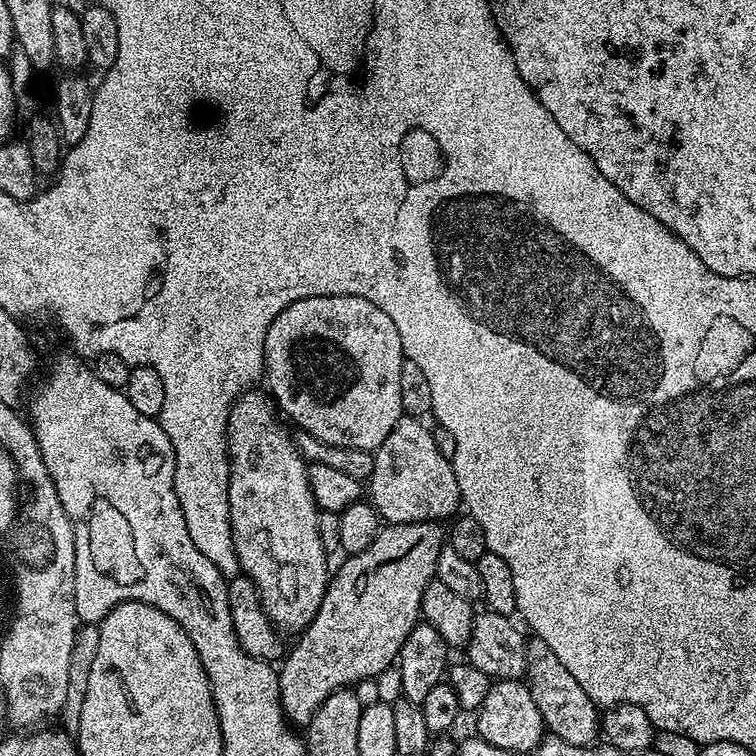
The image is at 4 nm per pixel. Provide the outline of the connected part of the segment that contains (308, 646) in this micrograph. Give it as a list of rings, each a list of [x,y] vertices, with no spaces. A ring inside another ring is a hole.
[[[439,523],[388,524],[381,527],[380,533],[374,542],[370,542],[370,546],[366,546],[366,550],[356,556],[348,556],[337,572],[335,569],[318,606],[318,614],[314,614],[307,628],[299,633],[297,640],[300,641],[293,648],[291,645],[278,668],[280,705],[289,725],[307,726],[318,706],[322,706],[330,694],[351,689],[362,680],[375,680],[382,670],[397,663],[402,642],[406,642],[406,634],[410,634],[410,630],[421,619],[422,594],[436,575],[438,554],[445,544],[446,532]]]

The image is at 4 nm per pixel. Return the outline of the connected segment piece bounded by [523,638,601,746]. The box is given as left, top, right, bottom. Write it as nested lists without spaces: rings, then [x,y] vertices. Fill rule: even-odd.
[[[532,638],[526,646],[526,670],[523,679],[530,690],[530,698],[534,698],[534,706],[538,706],[538,714],[542,714],[544,727],[549,733],[566,742],[574,742],[574,746],[591,744],[600,732],[601,713],[598,706],[578,686],[570,670],[562,666],[562,662],[546,642]],[[596,736],[596,737],[595,737]]]

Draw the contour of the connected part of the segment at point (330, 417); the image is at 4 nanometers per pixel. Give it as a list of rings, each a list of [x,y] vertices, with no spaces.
[[[311,296],[286,306],[286,310],[282,310],[282,314],[278,314],[278,318],[274,318],[274,322],[270,322],[264,347],[264,370],[266,384],[268,380],[269,386],[267,385],[267,387],[270,389],[272,399],[282,409],[283,415],[293,425],[297,424],[295,427],[299,431],[308,432],[315,440],[319,440],[321,444],[328,444],[331,448],[357,448],[372,452],[380,448],[382,442],[386,442],[390,430],[394,430],[394,426],[404,415],[398,378],[402,374],[402,362],[405,358],[402,350],[402,338],[398,338],[398,330],[394,326],[394,322],[390,322],[390,317],[382,310],[378,310],[378,306],[374,306],[374,302],[366,302],[366,298],[357,296]]]

